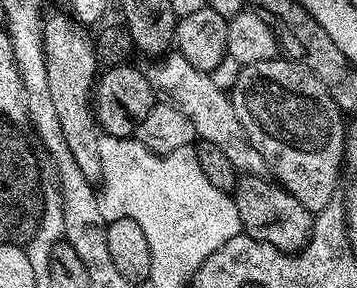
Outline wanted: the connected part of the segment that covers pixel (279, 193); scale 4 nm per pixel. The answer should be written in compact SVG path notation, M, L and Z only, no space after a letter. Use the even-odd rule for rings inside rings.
M242 174L231 194L235 209L239 209L242 232L253 239L267 242L286 253L296 253L313 236L314 212L299 205L290 191L276 181L270 181L265 175Z

